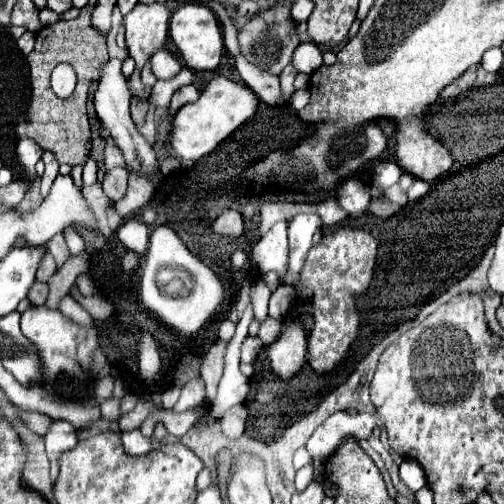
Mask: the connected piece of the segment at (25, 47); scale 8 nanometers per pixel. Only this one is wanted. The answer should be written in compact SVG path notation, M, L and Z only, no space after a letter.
M26 31L18 40L17 46L24 56L31 53L34 48L36 35L32 32Z

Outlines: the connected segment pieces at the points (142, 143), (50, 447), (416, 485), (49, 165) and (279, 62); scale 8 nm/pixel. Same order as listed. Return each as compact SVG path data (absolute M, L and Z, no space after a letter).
M107 60L105 64L101 64L101 76L97 82L97 90L95 90L95 110L99 120L107 126L109 134L115 138L117 148L123 152L125 160L129 162L129 166L133 170L141 170L143 174L151 174L157 170L155 166L155 150L153 146L149 146L149 142L139 134L139 130L135 128L131 116L129 116L129 102L131 102L131 92L127 88L127 80L121 72L121 60Z
M55 420L43 438L47 446L47 456L51 462L51 480L55 483L59 474L59 456L77 446L77 434L69 422Z
M403 460L399 466L399 478L403 480L403 484L417 494L423 486L425 486L425 476L423 476L423 468L415 462L415 460Z
M43 152L41 160L45 162L45 174L41 178L41 194L43 194L43 198L47 198L49 190L51 190L51 184L53 184L53 180L59 174L59 162L57 162L53 152Z
M281 2L275 8L255 14L253 20L249 20L241 30L239 30L239 46L243 56L255 64L257 68L263 68L271 74L279 74L289 62L291 62L291 54L293 50L299 46L299 38L297 38L297 30L295 30L295 22L289 16L289 8L291 4Z

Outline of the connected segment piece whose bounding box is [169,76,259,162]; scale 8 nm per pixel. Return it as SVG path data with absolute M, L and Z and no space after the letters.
M215 76L211 84L201 92L199 100L185 104L177 110L171 120L169 146L181 162L199 162L209 156L229 134L233 134L245 120L249 120L257 110L257 96L245 84L237 84L225 76Z

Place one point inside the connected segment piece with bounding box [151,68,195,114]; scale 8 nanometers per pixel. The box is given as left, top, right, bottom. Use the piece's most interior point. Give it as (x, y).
(162, 91)

